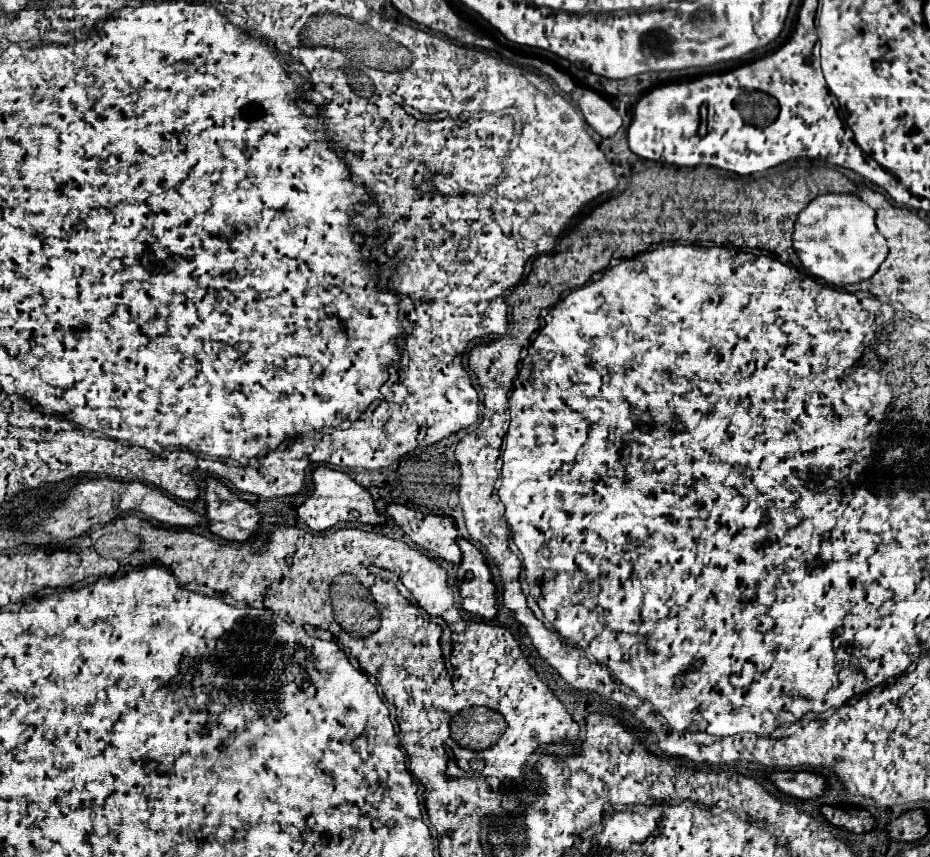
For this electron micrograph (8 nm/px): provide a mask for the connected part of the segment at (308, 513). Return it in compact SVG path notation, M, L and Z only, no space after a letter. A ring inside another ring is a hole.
M318 466L314 470L314 492L298 508L298 516L314 532L324 532L342 522L360 522L360 524L372 524L372 526L386 522L386 518L382 514L378 514L378 510L374 506L374 498L370 496L370 492L364 486L356 484L348 474L330 470L326 466Z

